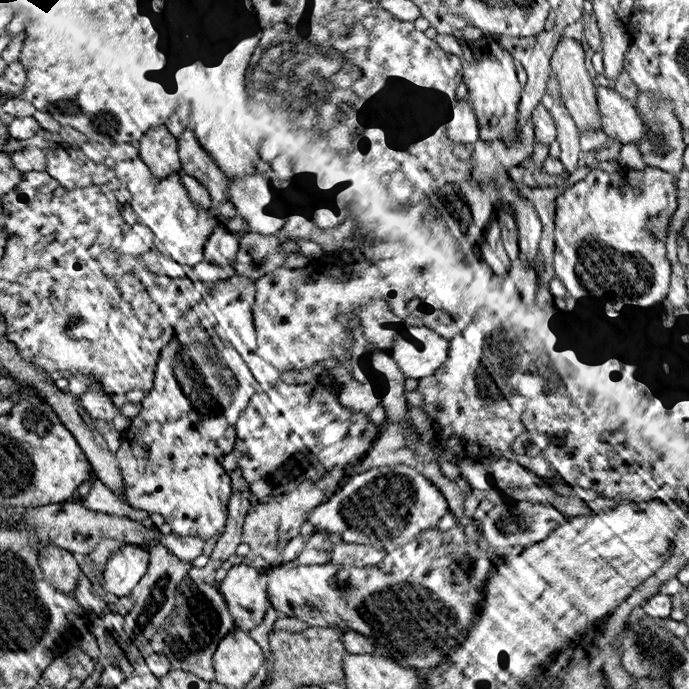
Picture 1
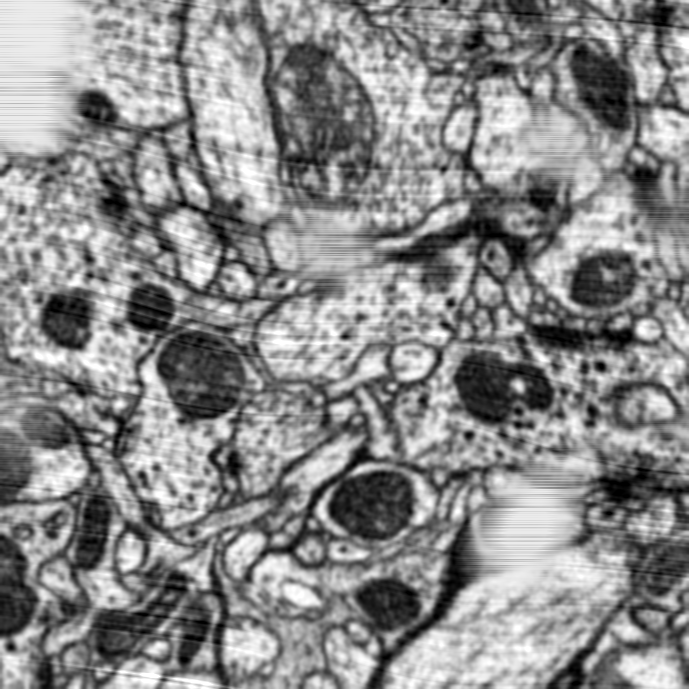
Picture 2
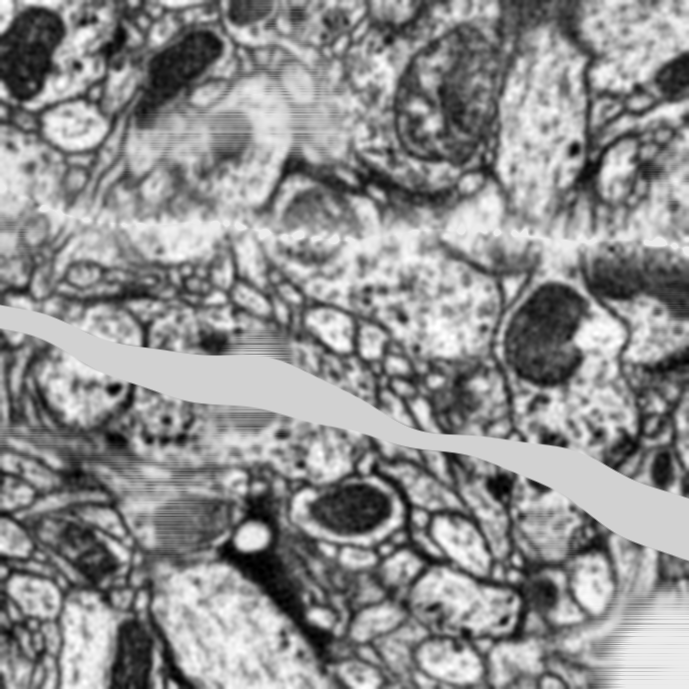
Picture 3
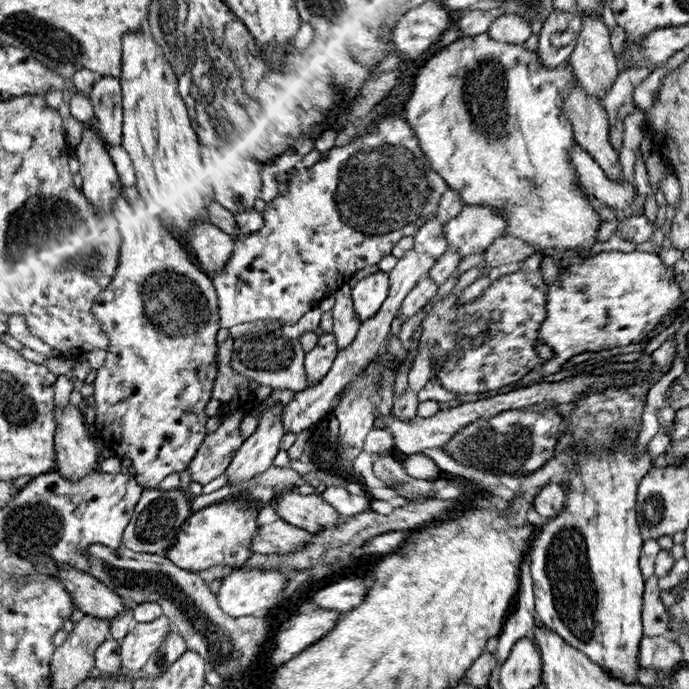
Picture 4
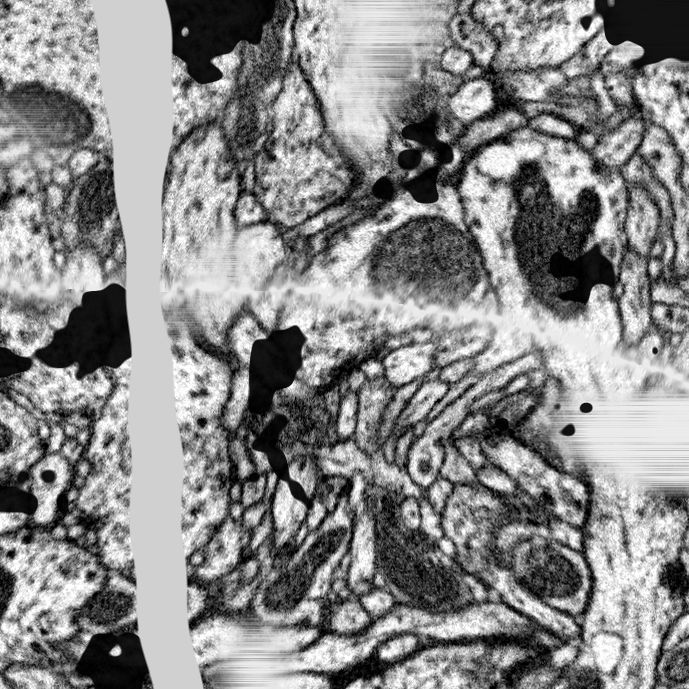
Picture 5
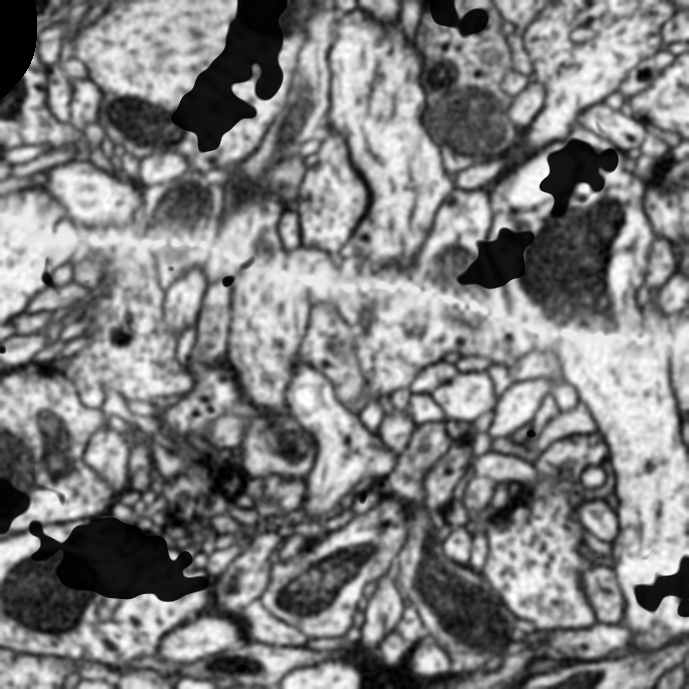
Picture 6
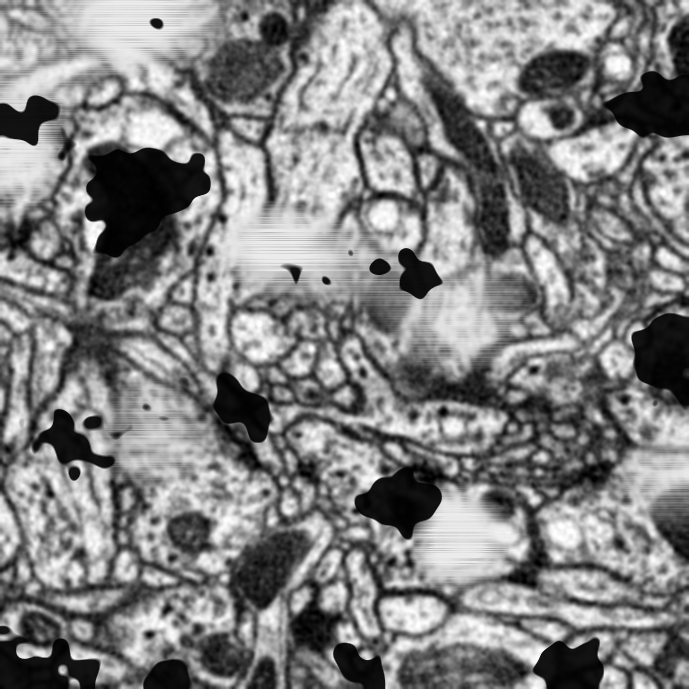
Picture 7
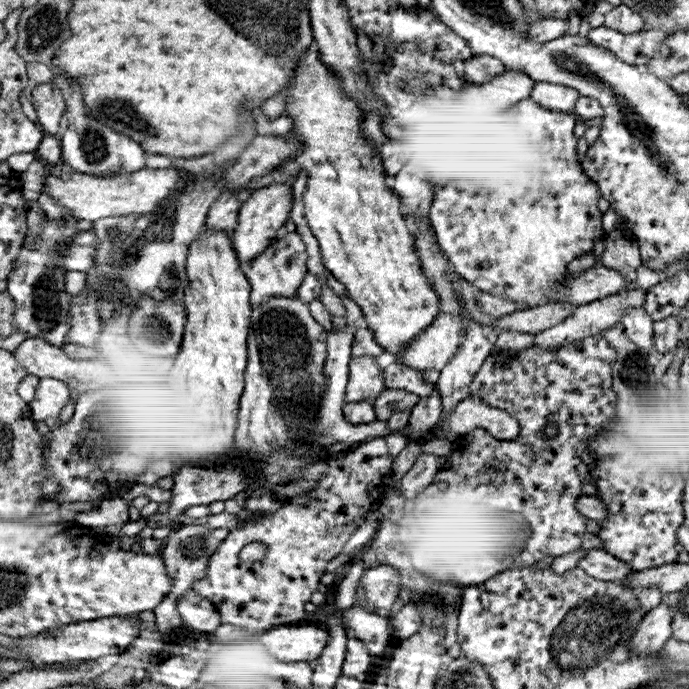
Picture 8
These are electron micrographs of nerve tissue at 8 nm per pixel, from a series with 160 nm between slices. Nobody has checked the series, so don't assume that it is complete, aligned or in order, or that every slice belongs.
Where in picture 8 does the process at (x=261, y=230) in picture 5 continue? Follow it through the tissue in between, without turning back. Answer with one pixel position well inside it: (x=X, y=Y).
(x=278, y=272)

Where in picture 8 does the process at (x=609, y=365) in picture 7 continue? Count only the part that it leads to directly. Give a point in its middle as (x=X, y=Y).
(x=53, y=397)

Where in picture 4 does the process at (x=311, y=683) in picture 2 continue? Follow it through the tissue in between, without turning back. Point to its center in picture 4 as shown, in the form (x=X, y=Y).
(x=342, y=594)

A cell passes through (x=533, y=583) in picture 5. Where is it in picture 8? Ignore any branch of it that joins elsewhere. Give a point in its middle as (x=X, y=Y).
(x=599, y=563)

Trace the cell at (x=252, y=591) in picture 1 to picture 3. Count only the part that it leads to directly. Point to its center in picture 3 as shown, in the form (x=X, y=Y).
(x=458, y=537)

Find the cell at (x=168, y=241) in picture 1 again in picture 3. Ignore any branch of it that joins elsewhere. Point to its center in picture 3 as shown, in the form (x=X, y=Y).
(x=558, y=349)

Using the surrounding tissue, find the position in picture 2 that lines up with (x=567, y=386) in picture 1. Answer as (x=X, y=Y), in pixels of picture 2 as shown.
(x=555, y=386)

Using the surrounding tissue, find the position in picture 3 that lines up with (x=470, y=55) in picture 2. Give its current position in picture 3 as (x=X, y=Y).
(x=297, y=34)

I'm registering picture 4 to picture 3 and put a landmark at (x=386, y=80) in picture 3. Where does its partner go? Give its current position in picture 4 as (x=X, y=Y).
(x=278, y=61)

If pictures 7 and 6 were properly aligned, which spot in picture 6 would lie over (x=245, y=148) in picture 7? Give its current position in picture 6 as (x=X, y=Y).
(x=458, y=199)

